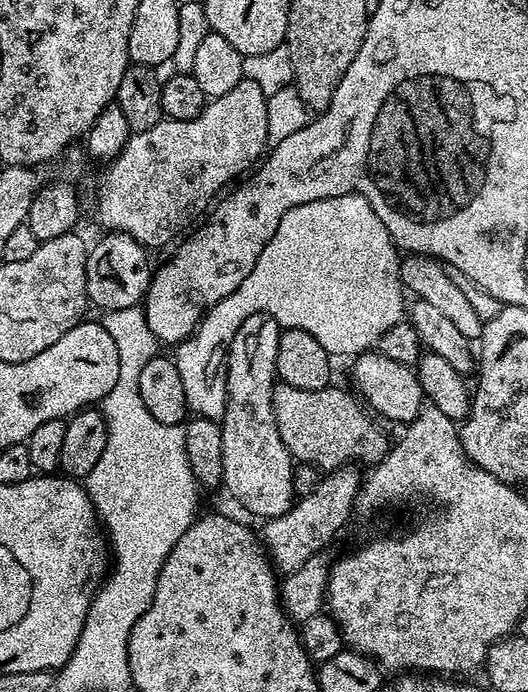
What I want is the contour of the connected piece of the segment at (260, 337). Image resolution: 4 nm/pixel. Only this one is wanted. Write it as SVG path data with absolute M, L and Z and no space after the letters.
M259 312L234 334L234 342L228 347L228 405L220 424L222 430L222 470L224 471L223 487L245 508L256 516L271 518L286 514L294 503L292 495L292 469L294 461L286 450L278 434L278 426L272 409L272 389L277 383L276 359L278 358L278 338L282 329L280 323L272 316Z

